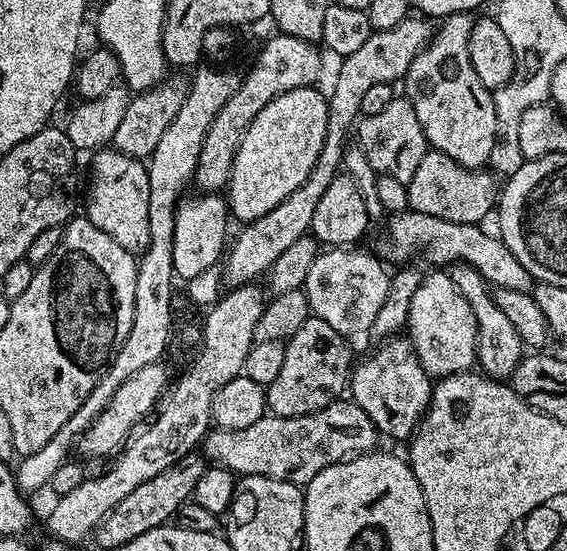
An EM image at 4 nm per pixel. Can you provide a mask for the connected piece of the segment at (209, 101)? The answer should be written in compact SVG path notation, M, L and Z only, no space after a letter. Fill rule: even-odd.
M198 66L193 69L193 72L195 71L194 77L188 80L186 98L184 106L180 106L180 114L176 114L176 118L172 118L168 130L164 130L160 142L156 142L156 150L148 158L146 173L148 174L148 234L150 235L150 247L137 257L136 306L132 314L132 330L128 330L128 338L124 338L124 346L120 346L120 350L114 355L114 359L110 361L109 368L98 379L96 386L88 394L88 398L76 410L76 414L72 414L72 418L68 418L68 422L64 422L64 426L60 426L60 430L56 430L56 434L52 434L52 438L48 442L44 442L44 446L40 446L40 450L36 450L30 456L23 456L17 461L17 464L19 464L18 468L16 464L16 483L23 493L30 494L28 492L34 492L37 488L45 489L49 485L50 479L56 474L56 470L60 470L60 466L66 463L78 437L110 405L112 394L116 394L116 390L120 385L128 378L132 378L132 374L144 370L149 364L159 363L167 355L170 347L170 327L174 317L173 312L170 310L170 302L176 296L176 292L174 292L176 277L174 275L174 263L172 262L172 238L176 230L178 206L184 196L182 191L185 190L186 184L188 188L188 185L193 181L198 155L204 144L204 134L208 134L208 126L212 126L212 118L216 118L216 114L220 114L220 110L228 102L228 98L232 98L232 94L236 94L240 83L239 73L221 72L222 68L218 66L202 67Z

